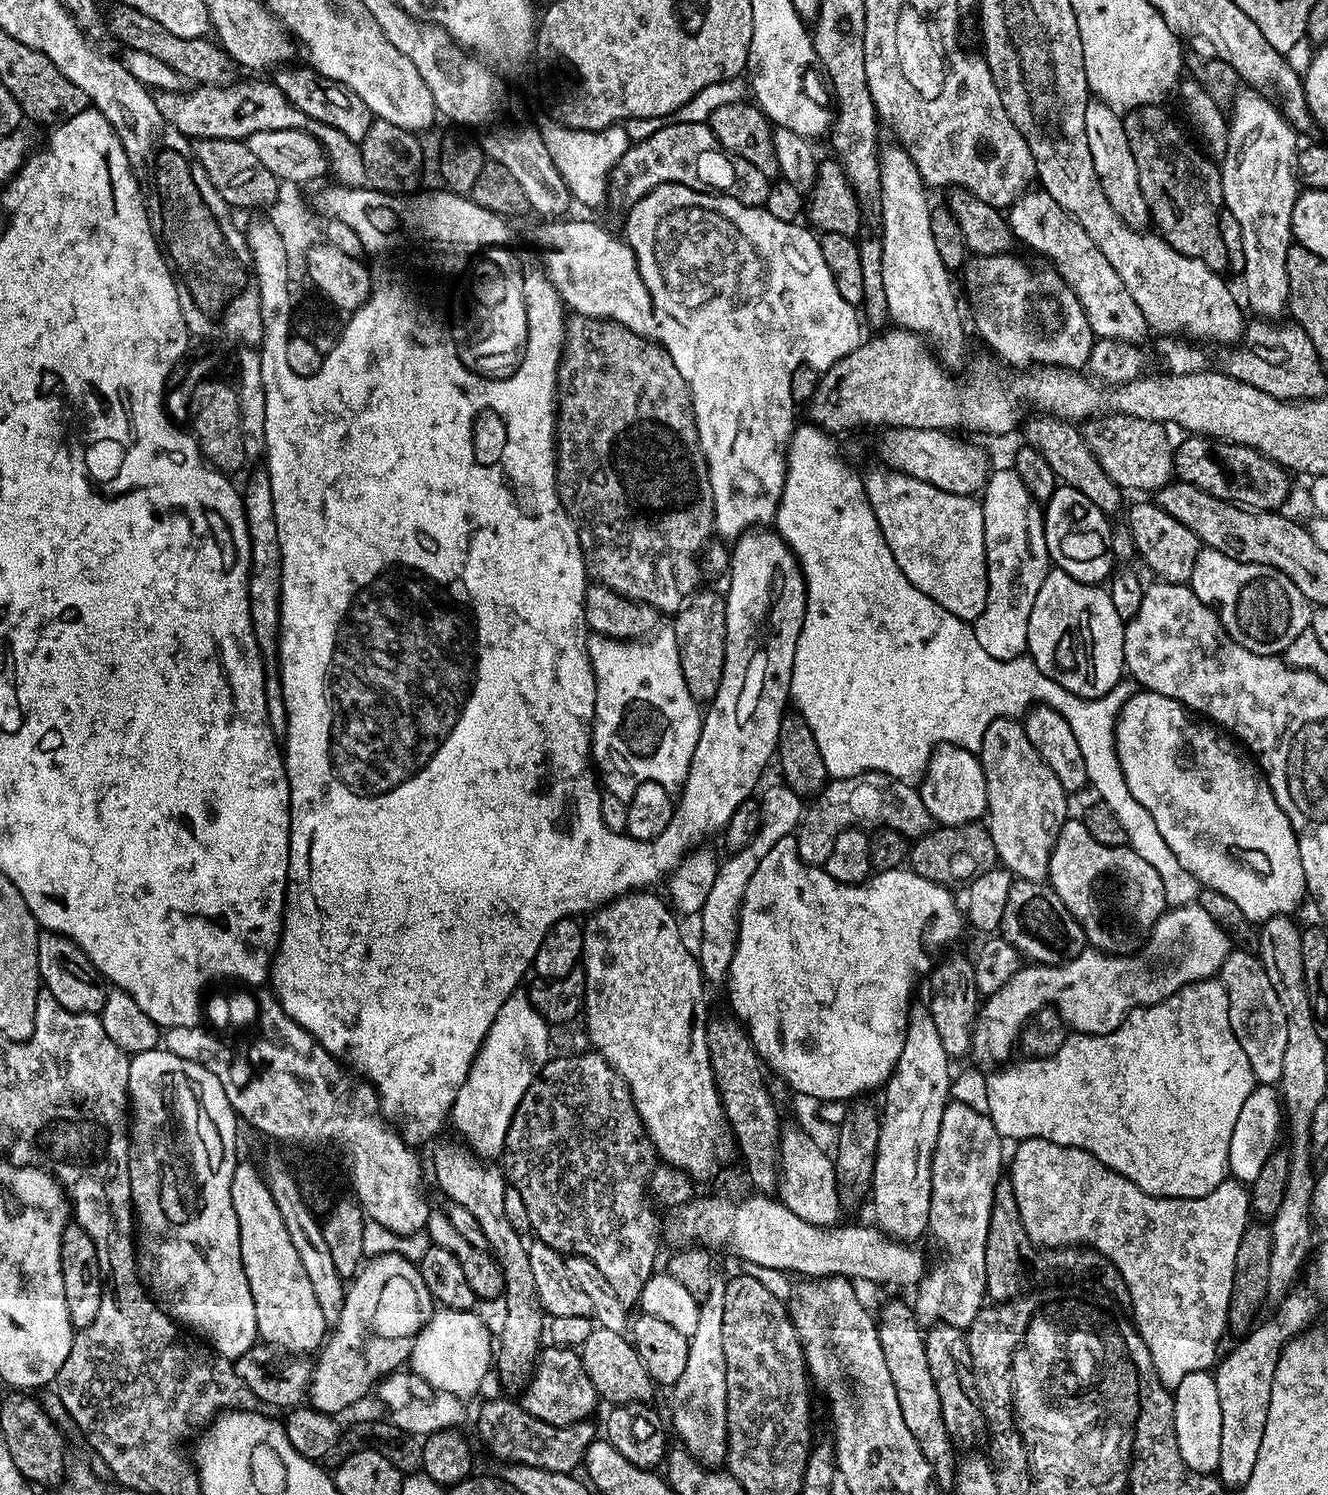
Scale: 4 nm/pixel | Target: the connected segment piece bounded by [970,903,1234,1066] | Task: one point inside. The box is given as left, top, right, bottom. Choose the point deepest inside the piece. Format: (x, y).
(1094, 993)

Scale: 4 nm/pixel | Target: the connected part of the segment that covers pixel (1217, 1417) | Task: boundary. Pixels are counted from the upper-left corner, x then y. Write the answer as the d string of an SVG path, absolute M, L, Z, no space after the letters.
M1211 1371L1186 1374L1182 1382L1174 1389L1174 1430L1178 1438L1178 1450L1186 1466L1195 1472L1215 1473L1218 1466L1218 1454L1222 1451L1222 1406L1218 1406L1218 1386Z

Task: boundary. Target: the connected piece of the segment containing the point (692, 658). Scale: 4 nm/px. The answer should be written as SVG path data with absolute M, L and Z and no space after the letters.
M697 590L686 601L683 608L675 613L674 623L671 625L678 642L678 654L682 666L682 678L686 678L686 690L698 702L711 702L718 694L718 686L722 682L722 670L726 658L726 599L716 592L704 592Z

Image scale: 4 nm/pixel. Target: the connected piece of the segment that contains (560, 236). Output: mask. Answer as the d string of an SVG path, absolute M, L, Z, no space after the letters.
M552 220L544 222L538 232L541 246L548 251L544 258L544 273L554 286L565 307L575 315L612 320L626 326L639 336L648 338L652 330L653 306L649 290L642 282L636 256L627 241L614 237L590 220Z

